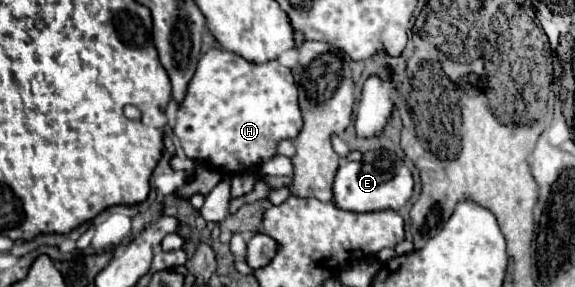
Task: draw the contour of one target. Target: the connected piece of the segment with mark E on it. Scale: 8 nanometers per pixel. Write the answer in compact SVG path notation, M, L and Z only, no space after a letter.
M368 151L362 161L342 163L334 177L334 205L344 211L370 213L370 211L398 211L412 197L414 179L410 169L390 151Z

